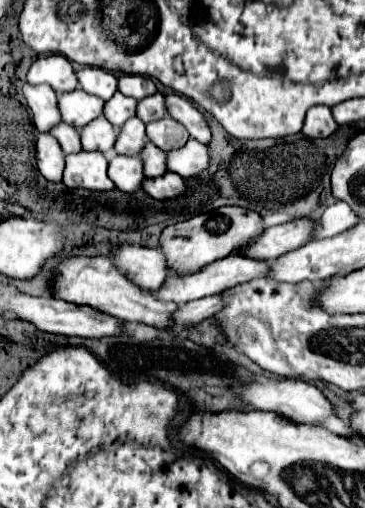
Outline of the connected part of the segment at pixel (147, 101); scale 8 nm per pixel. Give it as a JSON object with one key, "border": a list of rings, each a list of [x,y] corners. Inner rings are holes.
{"border":[[[155,93],[155,95],[149,95],[149,97],[141,99],[141,101],[137,103],[137,117],[139,117],[143,123],[151,123],[151,121],[157,121],[157,119],[165,117],[163,95],[161,95],[161,93]]]}

